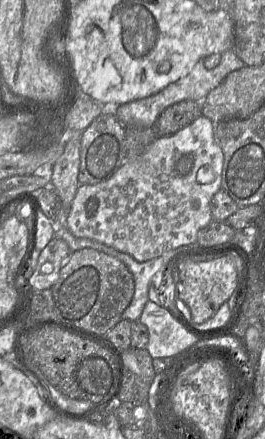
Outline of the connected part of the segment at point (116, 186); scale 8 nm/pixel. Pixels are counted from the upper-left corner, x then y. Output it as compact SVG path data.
M201 115L190 125L171 136L156 137L144 152L136 158L128 158L109 179L95 185L80 184L66 219L66 227L76 237L89 238L103 243L120 252L129 254L138 262L157 258L163 253L179 247L184 248L196 244L198 231L213 221L210 200L221 189L223 161L222 149L214 138L214 124L210 119Z

